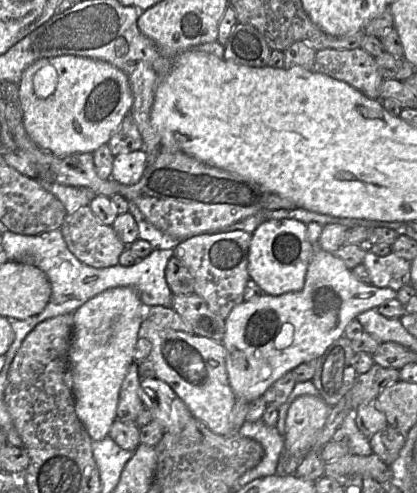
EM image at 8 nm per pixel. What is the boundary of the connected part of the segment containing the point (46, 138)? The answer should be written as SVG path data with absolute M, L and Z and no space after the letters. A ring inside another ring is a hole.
M74 55L42 58L31 64L23 73L19 85L19 99L23 109L23 124L29 137L42 149L56 156L74 153L93 153L118 130L123 119L130 114L133 94L126 74L117 67L101 60ZM46 65L53 66L58 74L54 93L47 98L40 98L34 92L33 77Z

